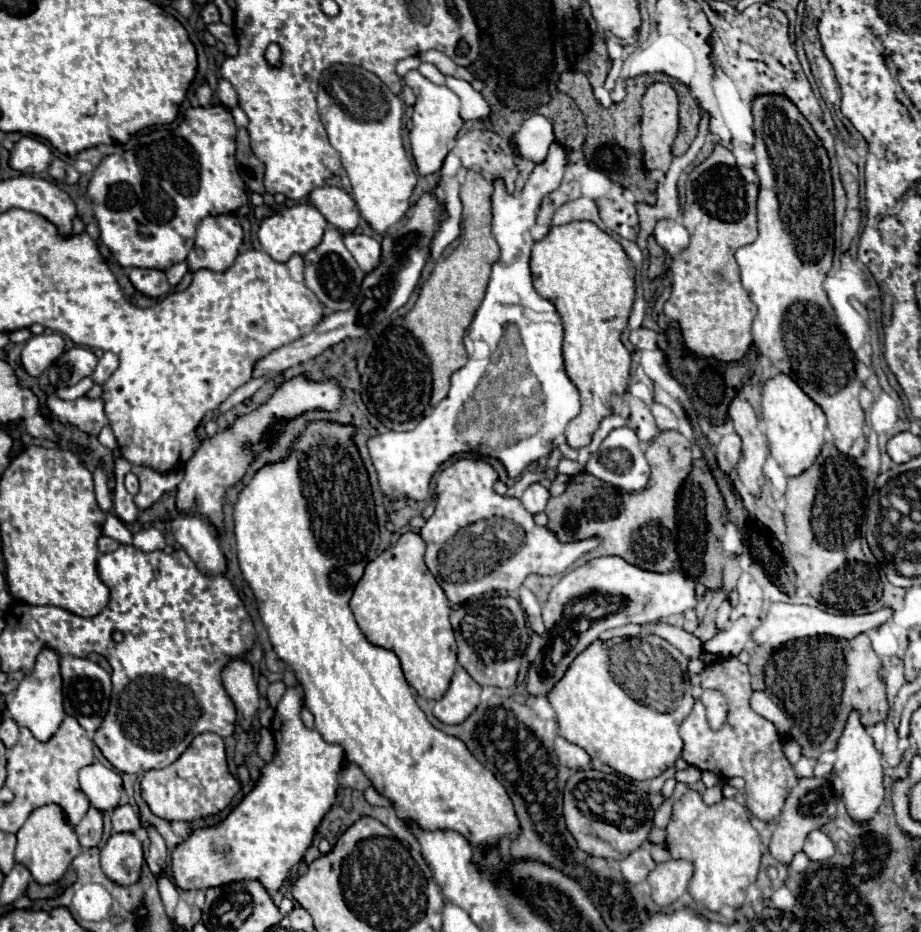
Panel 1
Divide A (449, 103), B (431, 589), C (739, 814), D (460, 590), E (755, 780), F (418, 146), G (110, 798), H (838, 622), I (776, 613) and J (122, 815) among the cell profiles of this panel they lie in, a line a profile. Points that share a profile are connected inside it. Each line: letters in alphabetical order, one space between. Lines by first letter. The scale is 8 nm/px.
A F
B
C
D
E
G
H I
J

